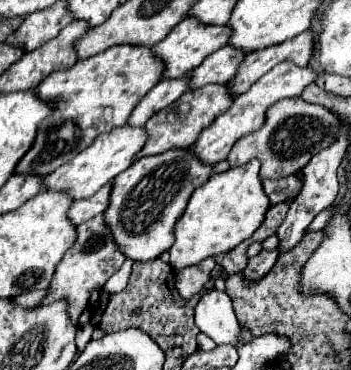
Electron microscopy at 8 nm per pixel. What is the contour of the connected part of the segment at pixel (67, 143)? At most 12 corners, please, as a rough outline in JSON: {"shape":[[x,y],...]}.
{"shape":[[146,45],[50,73],[58,101],[16,173],[50,175],[162,79]]}

